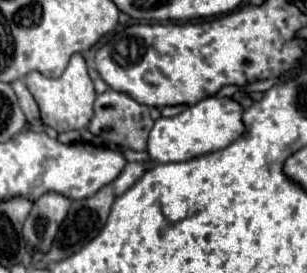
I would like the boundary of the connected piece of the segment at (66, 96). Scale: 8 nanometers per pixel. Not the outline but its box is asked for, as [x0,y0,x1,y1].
[25,55,97,133]

